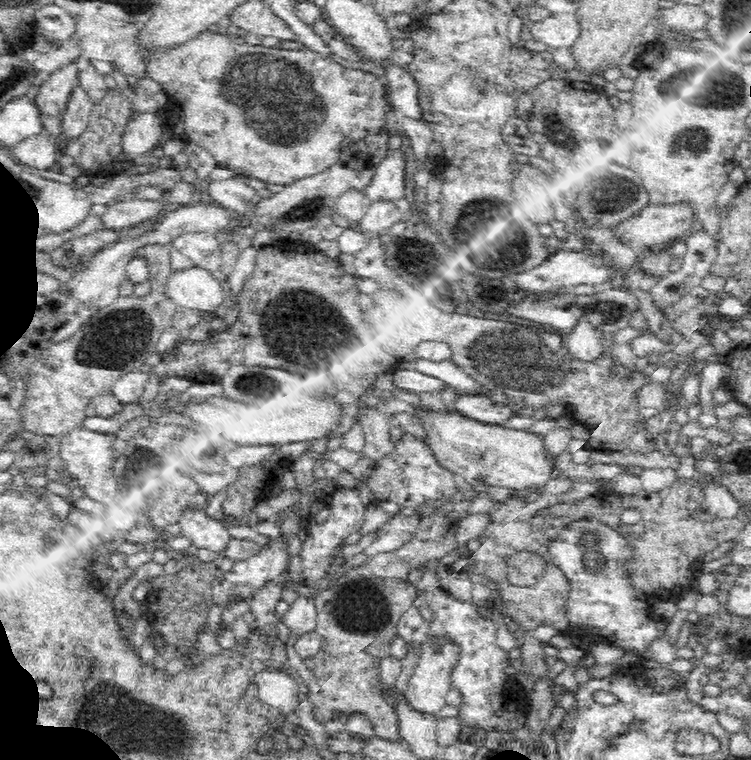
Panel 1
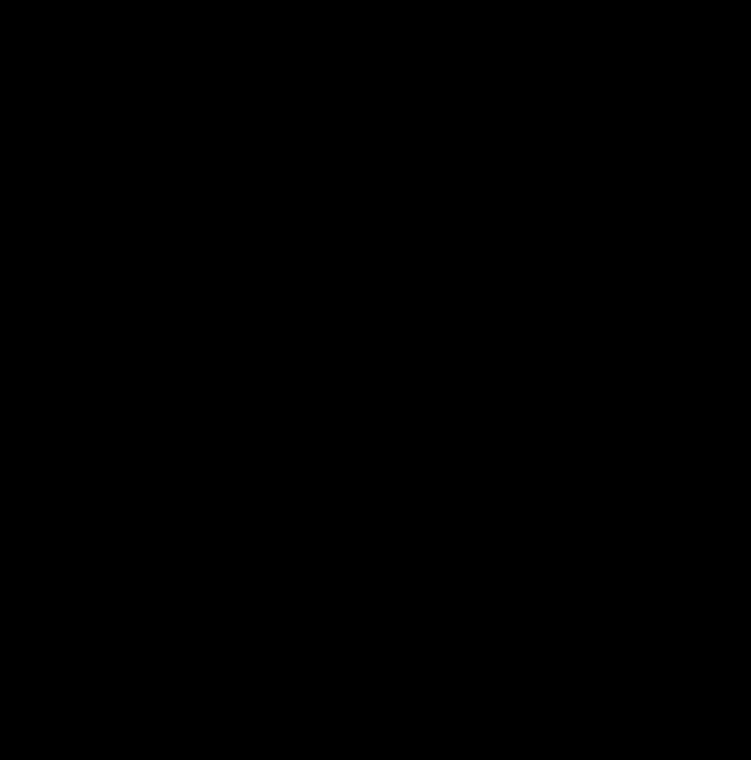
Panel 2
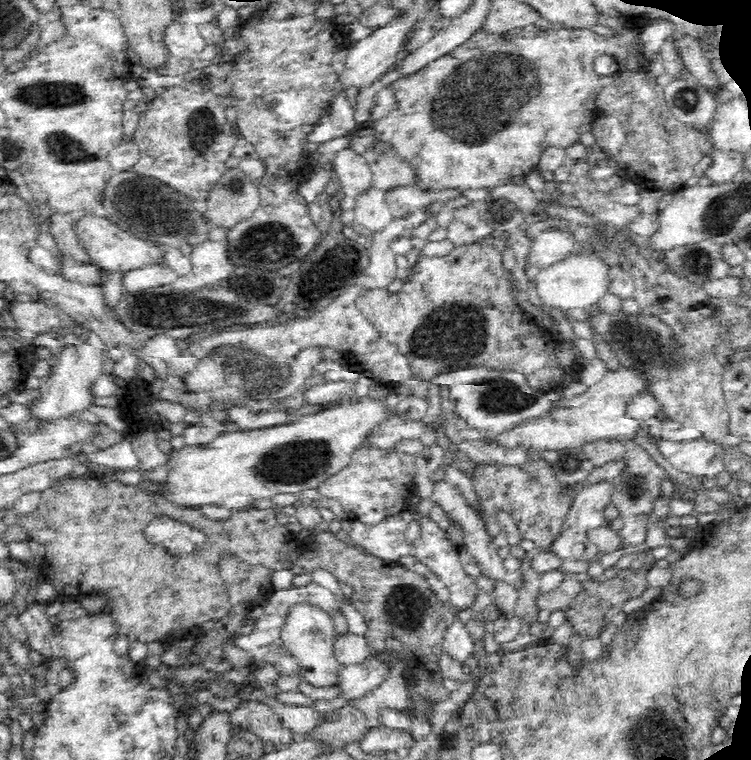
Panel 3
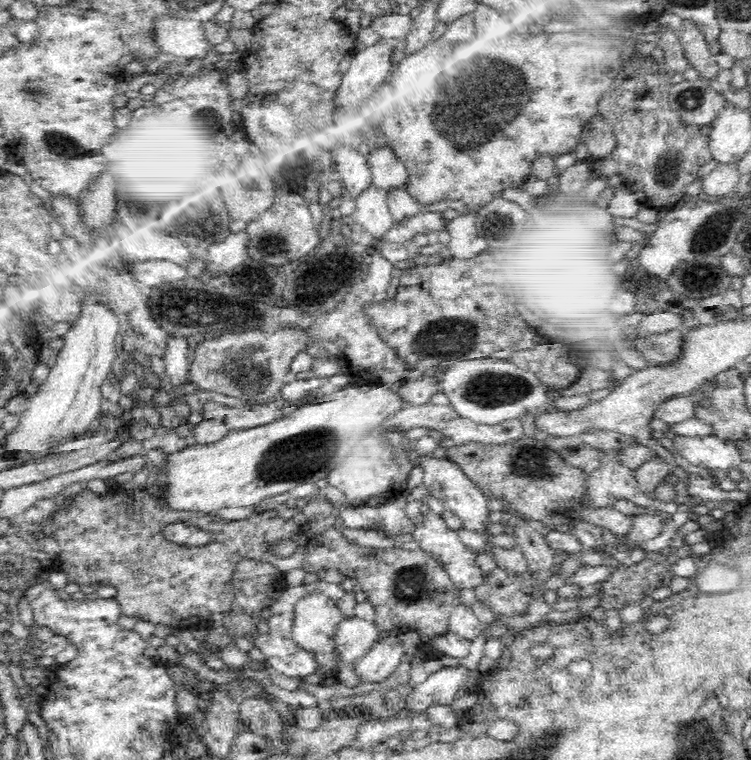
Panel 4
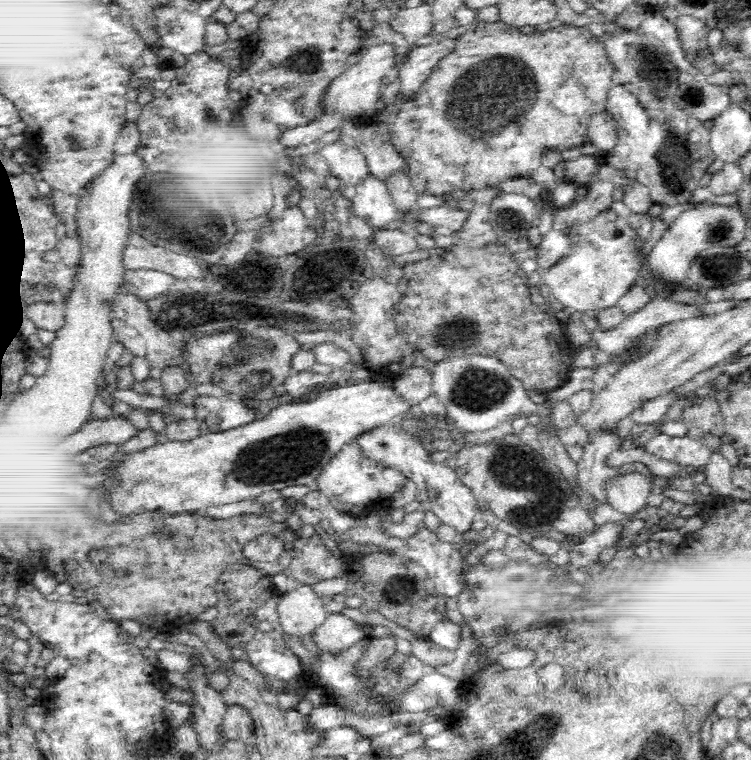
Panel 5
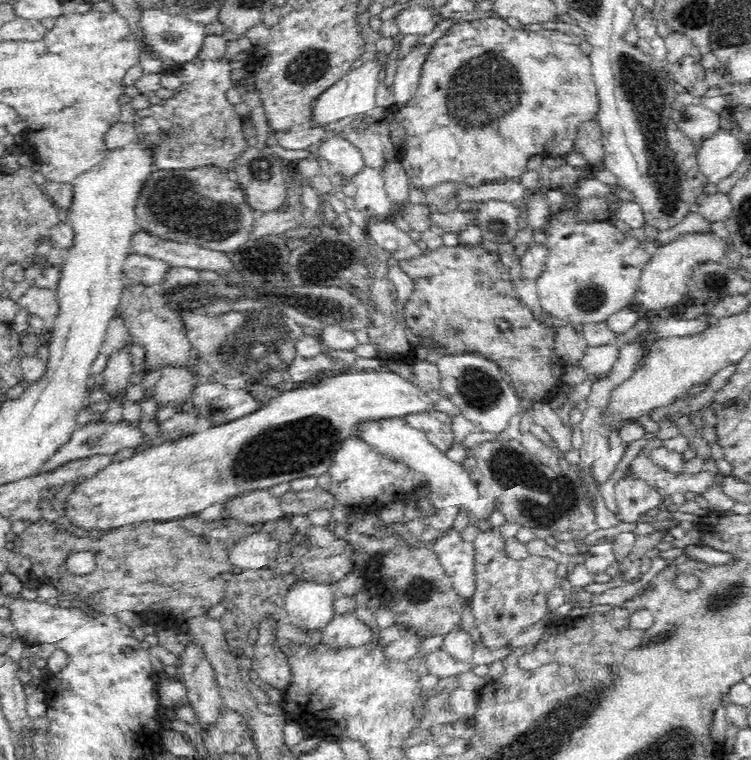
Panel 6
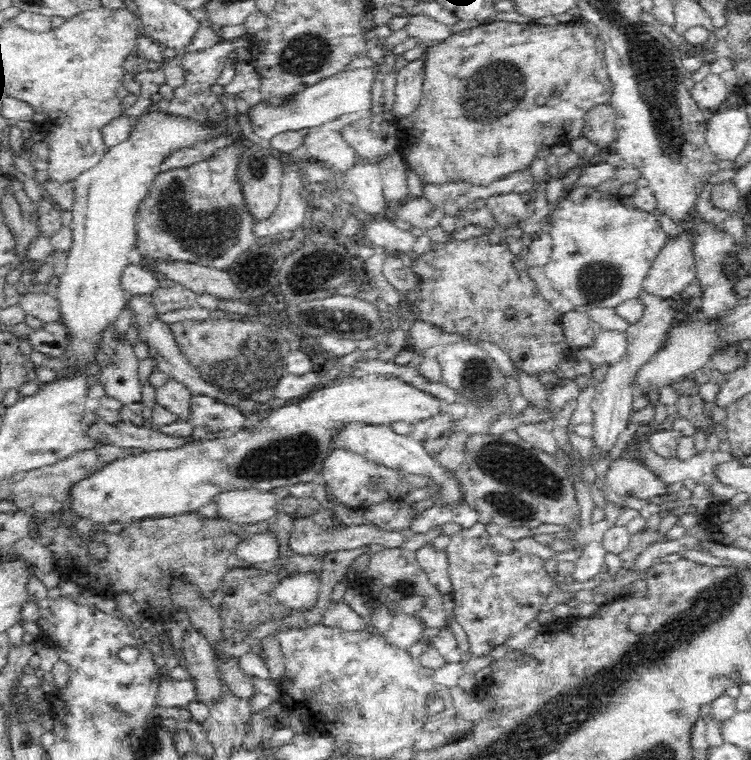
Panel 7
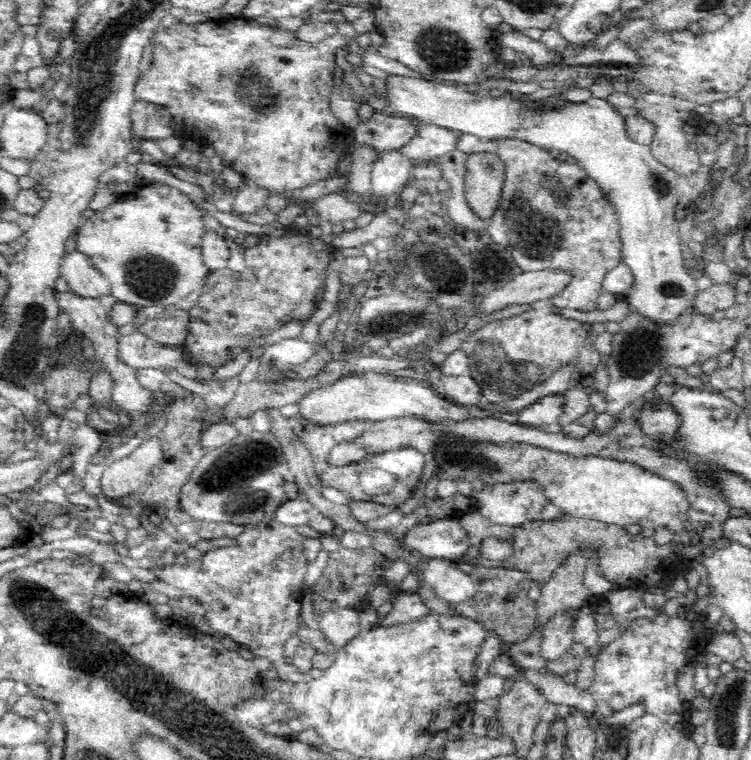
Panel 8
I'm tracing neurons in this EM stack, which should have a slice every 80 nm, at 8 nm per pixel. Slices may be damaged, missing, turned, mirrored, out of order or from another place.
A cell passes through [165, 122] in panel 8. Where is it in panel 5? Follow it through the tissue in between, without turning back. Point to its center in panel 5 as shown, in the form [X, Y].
[603, 135]

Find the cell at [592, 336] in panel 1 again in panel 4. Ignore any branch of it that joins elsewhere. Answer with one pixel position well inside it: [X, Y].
[177, 358]

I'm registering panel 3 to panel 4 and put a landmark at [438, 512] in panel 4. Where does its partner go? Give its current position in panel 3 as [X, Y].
[443, 533]

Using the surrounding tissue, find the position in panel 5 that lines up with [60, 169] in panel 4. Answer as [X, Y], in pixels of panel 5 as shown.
[70, 171]

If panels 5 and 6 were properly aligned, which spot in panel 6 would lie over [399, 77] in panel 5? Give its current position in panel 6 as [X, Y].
[396, 75]

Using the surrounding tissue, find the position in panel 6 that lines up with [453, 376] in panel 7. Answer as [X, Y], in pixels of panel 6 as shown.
[456, 378]

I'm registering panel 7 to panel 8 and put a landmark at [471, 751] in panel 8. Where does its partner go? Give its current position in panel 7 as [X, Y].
[279, 751]

